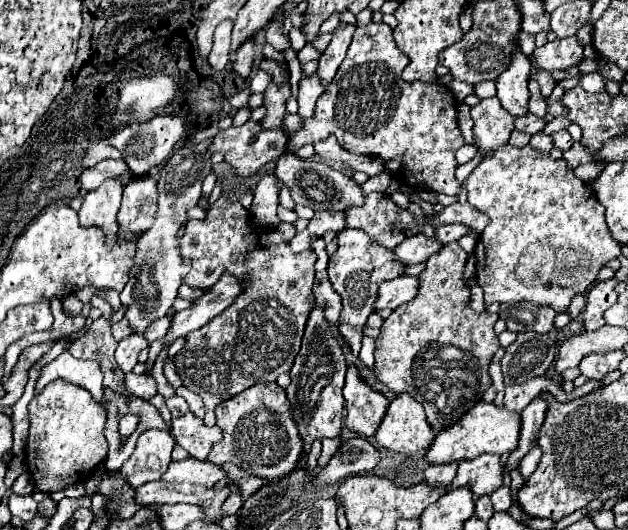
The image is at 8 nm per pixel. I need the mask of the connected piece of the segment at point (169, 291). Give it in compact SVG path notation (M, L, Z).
M208 141L202 143L188 143L180 147L160 169L158 175L158 215L154 225L138 239L136 251L136 267L132 267L130 281L120 293L120 301L126 307L124 319L130 323L130 329L136 333L144 333L150 323L164 317L172 307L174 299L178 297L178 287L182 283L184 273L188 273L188 261L180 257L176 233L180 225L186 221L186 211L196 205L202 179L212 169L210 155L208 155Z

